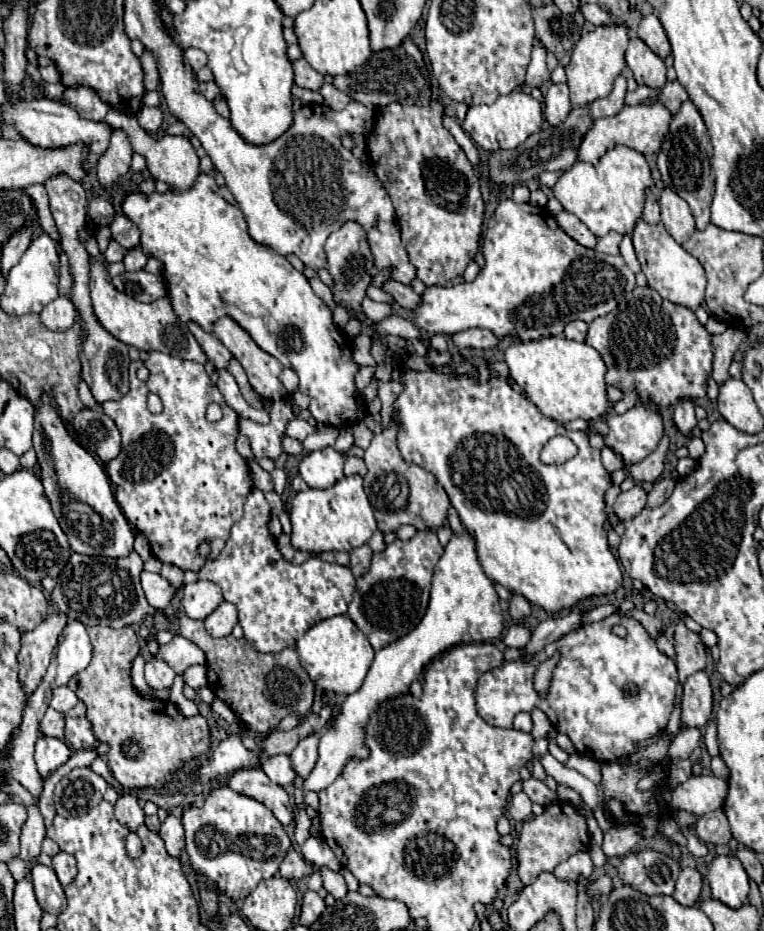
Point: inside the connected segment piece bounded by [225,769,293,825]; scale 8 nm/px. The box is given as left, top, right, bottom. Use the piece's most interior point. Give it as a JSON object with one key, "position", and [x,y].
{"position":[253,783]}

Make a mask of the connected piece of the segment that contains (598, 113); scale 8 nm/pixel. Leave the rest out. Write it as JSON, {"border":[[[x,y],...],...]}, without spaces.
{"border":[[[621,75],[617,81],[615,81],[615,87],[613,91],[603,97],[603,99],[597,99],[589,105],[589,113],[593,119],[599,119],[599,117],[611,117],[611,115],[617,115],[623,105],[625,105],[625,93],[627,93],[627,83],[625,83],[625,77]]]}

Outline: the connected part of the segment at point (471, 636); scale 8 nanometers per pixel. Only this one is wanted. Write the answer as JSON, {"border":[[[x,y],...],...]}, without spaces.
{"border":[[[469,529],[463,533],[453,533],[451,541],[445,547],[443,557],[439,559],[433,581],[431,581],[431,599],[421,621],[397,641],[391,641],[387,647],[375,653],[375,661],[363,681],[363,685],[345,697],[341,711],[319,737],[319,759],[309,779],[303,783],[305,791],[323,791],[329,787],[337,775],[343,771],[349,759],[367,759],[369,751],[365,747],[365,727],[373,711],[385,703],[385,699],[395,699],[409,693],[413,681],[419,681],[425,665],[459,643],[481,643],[499,637],[503,631],[503,615],[499,607],[499,595],[493,587],[493,581],[483,573],[475,553],[475,539]]]}

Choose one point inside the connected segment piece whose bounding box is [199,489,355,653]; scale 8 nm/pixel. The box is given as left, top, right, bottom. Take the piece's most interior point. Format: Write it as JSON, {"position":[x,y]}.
{"position":[278,601]}

